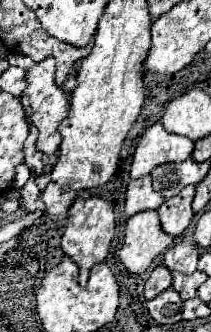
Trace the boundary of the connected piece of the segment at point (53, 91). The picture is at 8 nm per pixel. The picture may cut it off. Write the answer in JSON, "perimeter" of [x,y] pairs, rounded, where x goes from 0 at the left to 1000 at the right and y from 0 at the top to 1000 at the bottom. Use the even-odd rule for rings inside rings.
{"perimeter":[[[246,172],[161,190],[161,202],[123,208],[114,244],[123,244],[123,268],[95,286],[95,310],[123,334],[123,346],[142,352],[142,370],[180,389],[180,419],[171,419],[171,449],[218,461],[218,467],[256,467],[275,455],[284,437],[284,401],[275,401],[275,370],[313,352],[322,334],[322,280],[294,274],[265,250],[256,250],[256,196],[265,184]]]}

